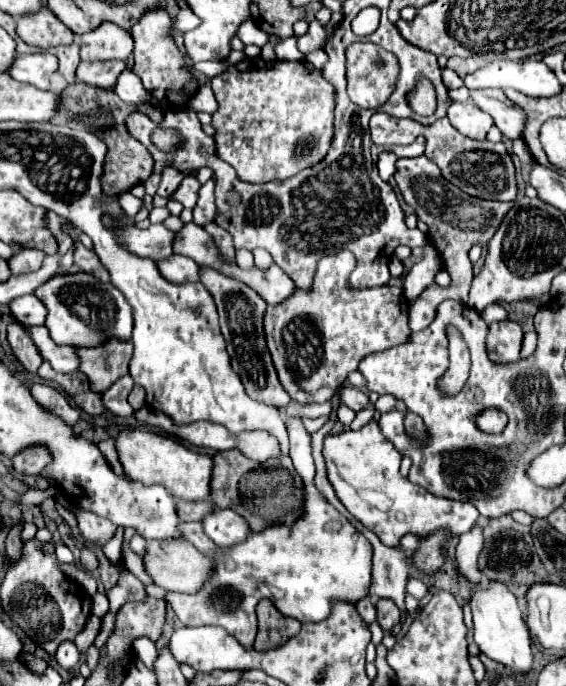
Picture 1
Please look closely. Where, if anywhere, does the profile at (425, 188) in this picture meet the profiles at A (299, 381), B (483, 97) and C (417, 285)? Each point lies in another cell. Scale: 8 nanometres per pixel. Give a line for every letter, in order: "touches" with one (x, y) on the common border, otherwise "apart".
A: touches (407, 317)
B: apart
C: touches (436, 251)

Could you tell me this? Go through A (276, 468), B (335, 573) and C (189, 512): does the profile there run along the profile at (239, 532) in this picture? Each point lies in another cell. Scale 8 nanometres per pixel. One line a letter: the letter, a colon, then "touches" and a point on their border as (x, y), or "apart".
A: touches (238, 514)
B: touches (236, 543)
C: touches (207, 513)

